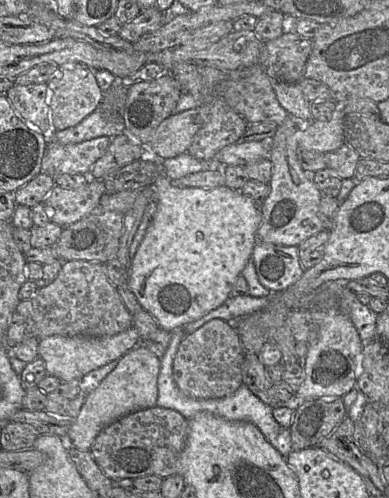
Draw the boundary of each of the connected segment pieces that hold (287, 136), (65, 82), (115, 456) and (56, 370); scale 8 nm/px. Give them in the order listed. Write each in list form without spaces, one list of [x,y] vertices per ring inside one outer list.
[[[288,117],[271,139],[270,160],[272,177],[270,192],[261,207],[262,222],[257,230],[257,241],[283,246],[299,246],[311,236],[324,230],[319,217],[322,193],[317,185],[306,177],[298,161],[298,144],[302,123]]]
[[[67,62],[60,65],[48,80],[51,131],[76,126],[101,105],[104,93],[91,68],[80,62]]]
[[[150,407],[130,413],[104,427],[90,453],[101,471],[116,482],[155,475],[162,479],[179,474],[179,460],[188,438],[189,422],[177,411]]]
[[[130,327],[108,337],[49,336],[39,340],[38,354],[45,362],[48,375],[57,377],[61,382],[70,382],[80,380],[87,373],[114,360],[118,361],[138,344],[139,335],[133,327]]]

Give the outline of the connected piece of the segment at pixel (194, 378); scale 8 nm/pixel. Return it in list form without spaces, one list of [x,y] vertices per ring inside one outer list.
[[[213,319],[186,335],[177,349],[172,365],[173,379],[179,390],[194,399],[219,399],[230,396],[242,384],[245,350],[230,322]]]

